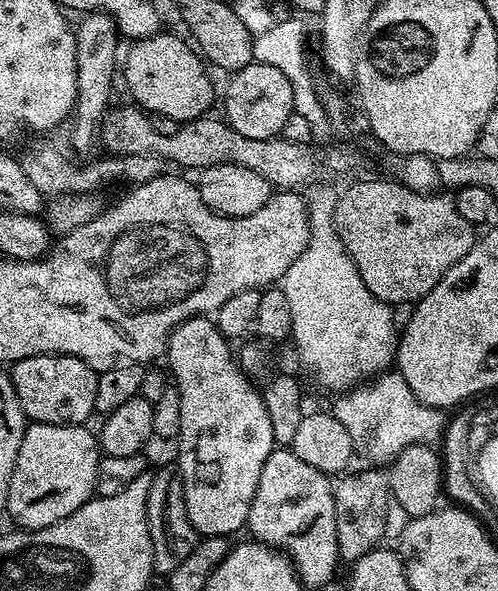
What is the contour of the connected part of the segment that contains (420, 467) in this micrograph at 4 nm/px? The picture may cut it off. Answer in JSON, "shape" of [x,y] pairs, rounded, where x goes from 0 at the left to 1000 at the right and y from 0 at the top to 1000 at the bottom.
{"shape":[[[841,750],[837,753],[823,753],[821,758],[813,758],[801,766],[799,773],[791,777],[791,780],[777,785],[773,790],[751,790],[751,792],[737,792],[745,795],[729,795],[725,799],[707,799],[695,800],[689,807],[683,807],[683,816],[677,816],[673,824],[673,843],[671,843],[671,863],[677,866],[677,910],[679,910],[679,934],[683,949],[693,954],[703,954],[715,951],[717,946],[723,946],[725,941],[733,941],[749,929],[759,926],[759,917],[767,909],[773,907],[773,861],[769,863],[769,843],[777,843],[783,836],[793,843],[795,849],[803,854],[799,856],[819,875],[841,875],[845,871],[857,871],[865,868],[871,861],[880,858],[882,849],[878,849],[882,843],[882,832],[886,839],[886,831],[890,826],[890,787],[888,777],[880,768],[880,763],[857,753],[855,750]]]}

